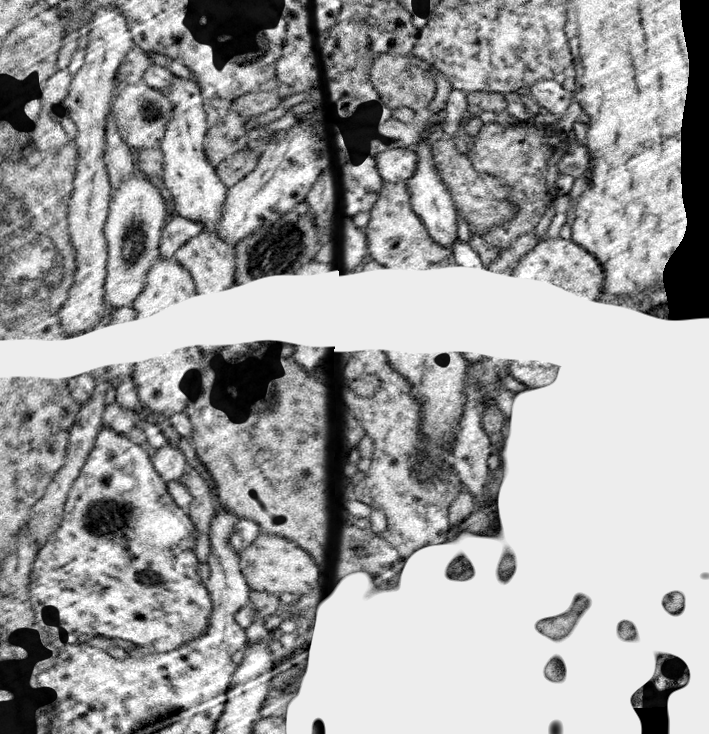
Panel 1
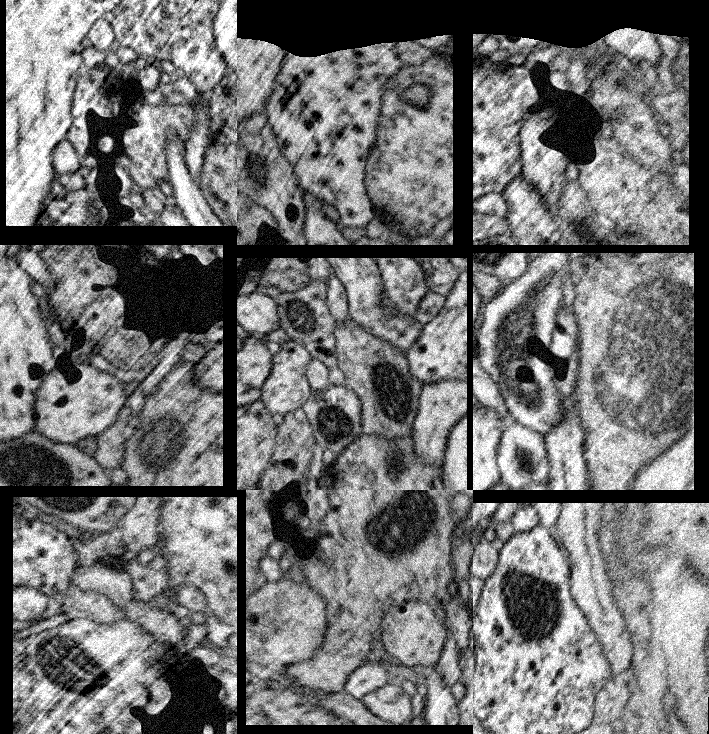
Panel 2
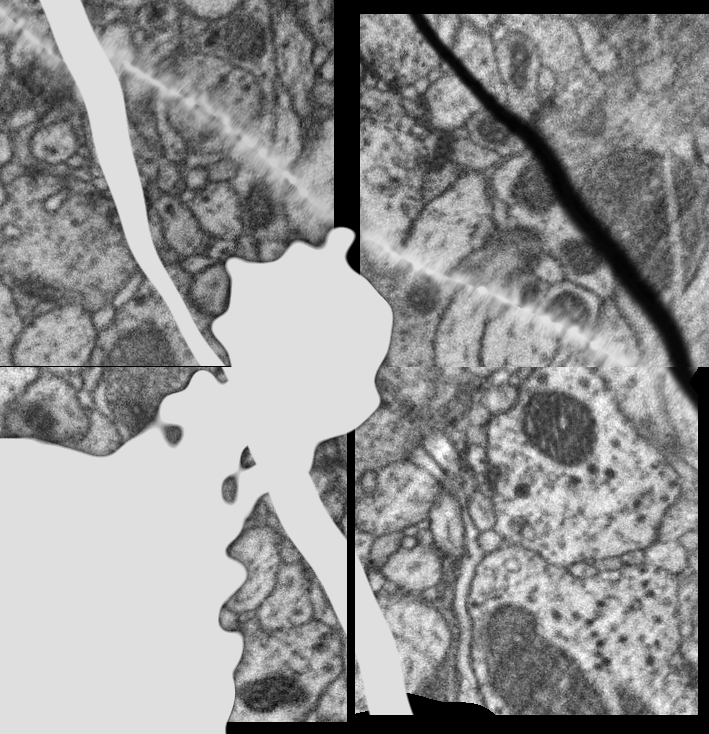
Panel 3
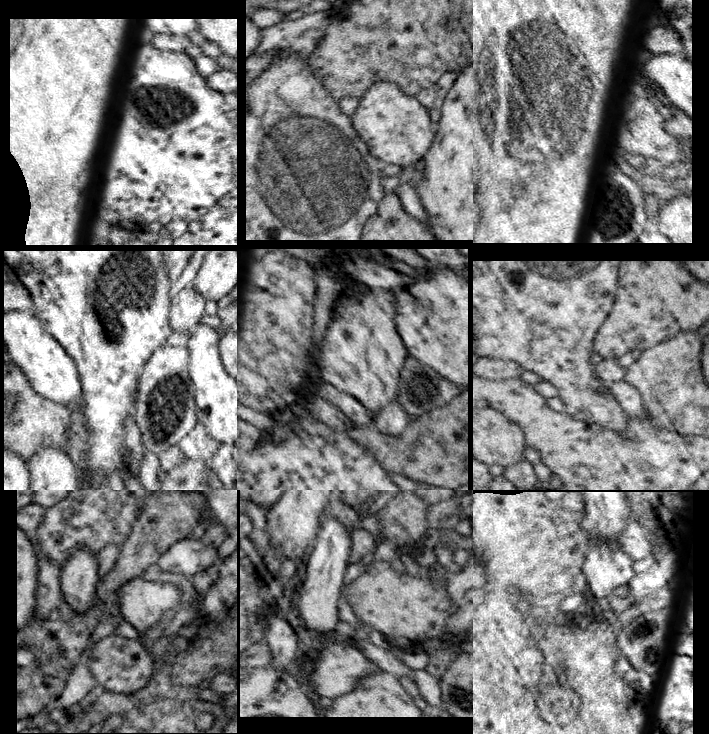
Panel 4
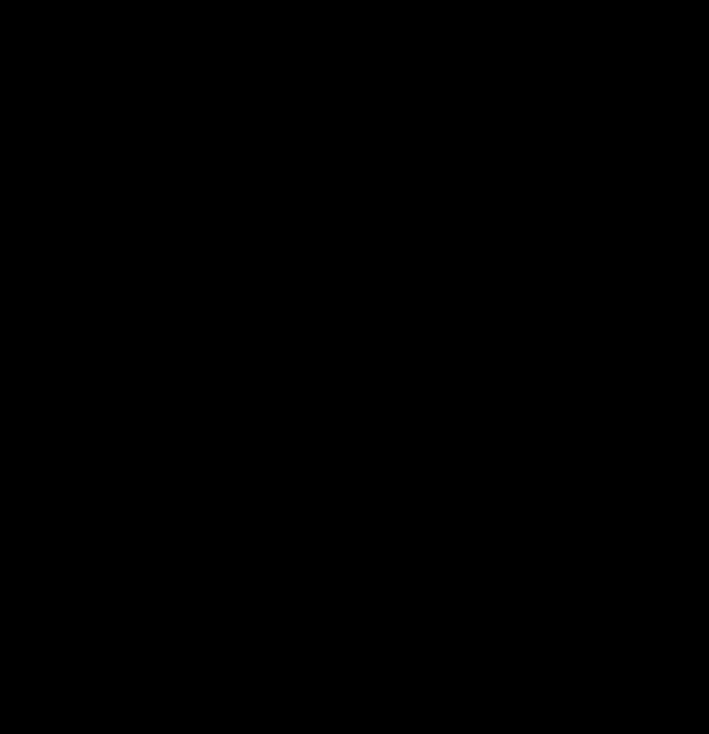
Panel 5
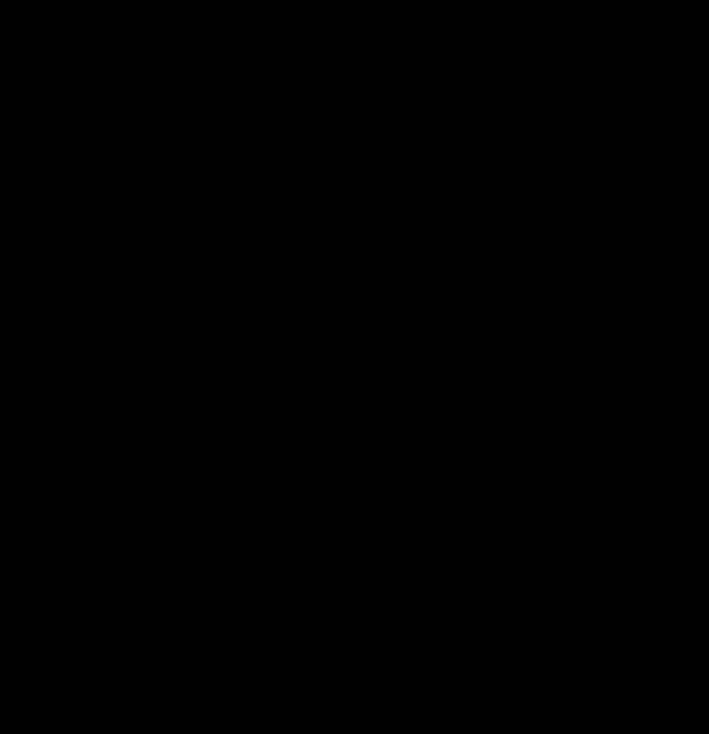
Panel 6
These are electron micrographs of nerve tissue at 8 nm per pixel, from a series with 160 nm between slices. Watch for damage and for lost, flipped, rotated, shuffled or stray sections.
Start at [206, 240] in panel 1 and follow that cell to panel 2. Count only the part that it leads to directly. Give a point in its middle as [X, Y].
[439, 405]

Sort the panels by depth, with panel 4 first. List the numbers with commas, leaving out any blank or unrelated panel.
4, 3, 2, 1

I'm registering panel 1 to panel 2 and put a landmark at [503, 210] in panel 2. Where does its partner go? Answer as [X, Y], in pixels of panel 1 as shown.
[142, 62]

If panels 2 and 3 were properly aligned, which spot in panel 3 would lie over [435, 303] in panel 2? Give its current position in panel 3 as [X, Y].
[430, 179]

